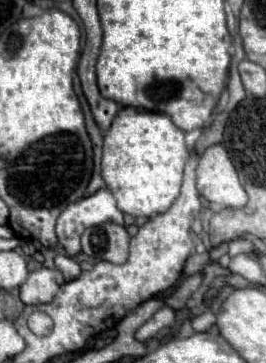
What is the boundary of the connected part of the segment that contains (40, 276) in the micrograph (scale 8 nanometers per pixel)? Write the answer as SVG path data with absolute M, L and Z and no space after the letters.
M40 268L28 274L26 282L20 286L20 300L24 304L44 304L54 298L58 292L58 284L54 278L54 270Z

